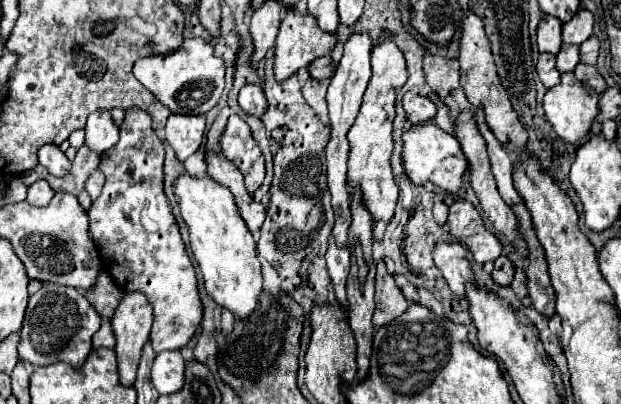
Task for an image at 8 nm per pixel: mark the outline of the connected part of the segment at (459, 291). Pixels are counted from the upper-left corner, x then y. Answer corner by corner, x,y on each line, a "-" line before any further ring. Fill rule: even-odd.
438,242
434,248
434,262
458,298
466,298
466,284
476,286
476,278
466,254
468,252
460,242

